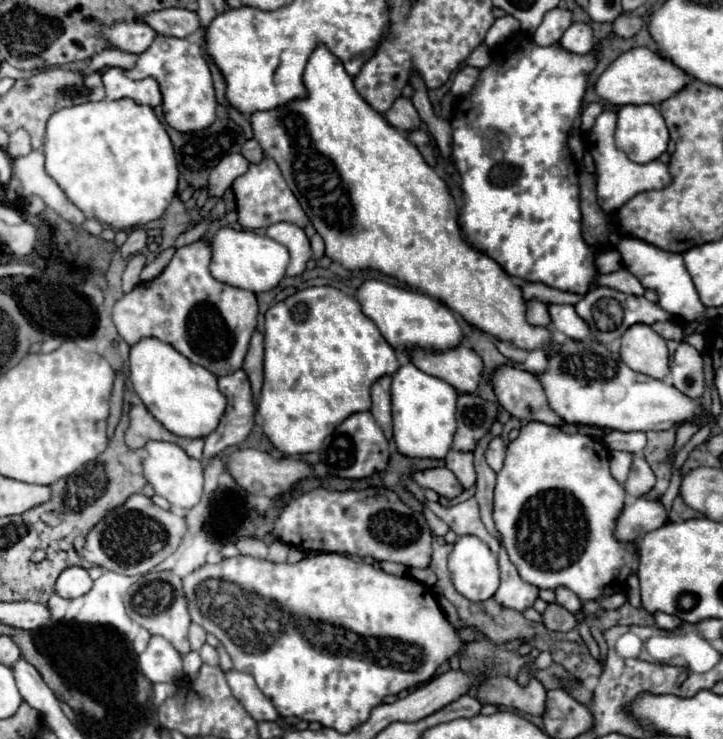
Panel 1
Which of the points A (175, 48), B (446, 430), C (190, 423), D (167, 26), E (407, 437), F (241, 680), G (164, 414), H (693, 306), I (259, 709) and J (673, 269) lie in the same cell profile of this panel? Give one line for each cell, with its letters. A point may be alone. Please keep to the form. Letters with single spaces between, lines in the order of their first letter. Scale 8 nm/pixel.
A
B E
C G
D
F I
H J

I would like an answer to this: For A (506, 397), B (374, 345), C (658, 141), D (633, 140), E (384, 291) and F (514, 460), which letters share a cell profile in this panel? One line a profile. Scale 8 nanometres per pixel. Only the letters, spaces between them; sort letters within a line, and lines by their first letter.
A
B
C D
E
F

